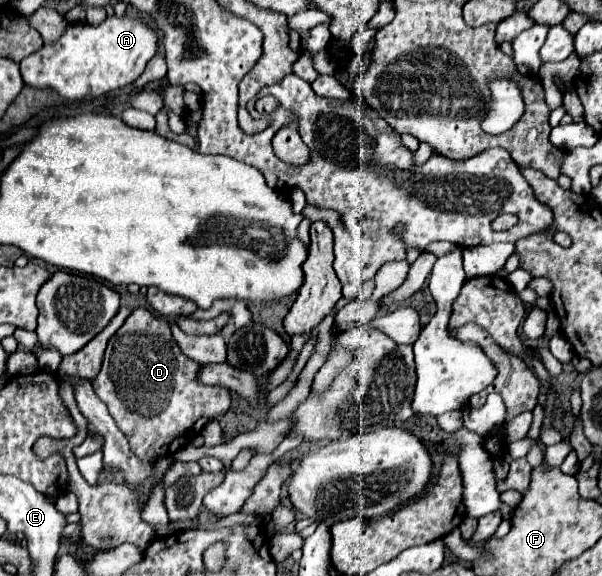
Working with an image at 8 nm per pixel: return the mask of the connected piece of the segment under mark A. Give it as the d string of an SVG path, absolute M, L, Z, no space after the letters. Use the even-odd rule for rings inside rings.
M112 16L100 26L70 24L54 44L42 46L38 52L20 62L22 80L38 90L52 90L70 102L98 98L110 90L132 84L156 54L156 32L136 18Z

